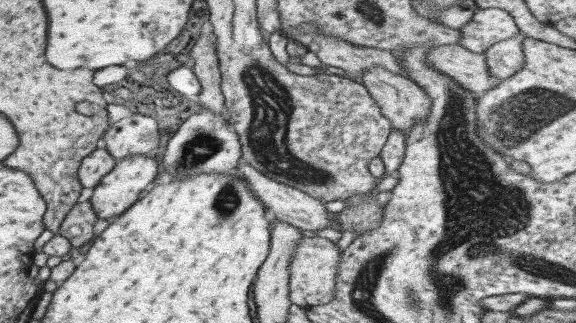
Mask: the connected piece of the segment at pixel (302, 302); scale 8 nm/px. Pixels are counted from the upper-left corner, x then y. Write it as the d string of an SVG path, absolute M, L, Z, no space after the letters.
M323 237L302 238L296 246L296 252L290 262L289 297L292 305L301 307L320 306L328 304L334 298L336 276L342 258L342 250L336 243Z

